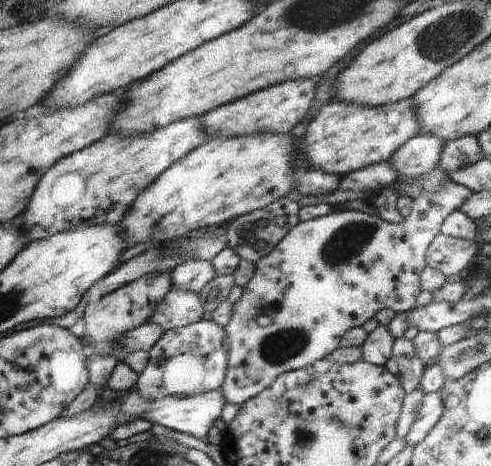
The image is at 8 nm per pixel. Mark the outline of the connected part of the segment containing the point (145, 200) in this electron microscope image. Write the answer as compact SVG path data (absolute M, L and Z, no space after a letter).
M254 133L202 142L140 192L118 226L128 248L135 244L165 245L174 240L182 240L191 230L206 225L220 226L240 215L264 208L280 197L294 196L296 174L293 173L291 164L292 142L289 134Z

